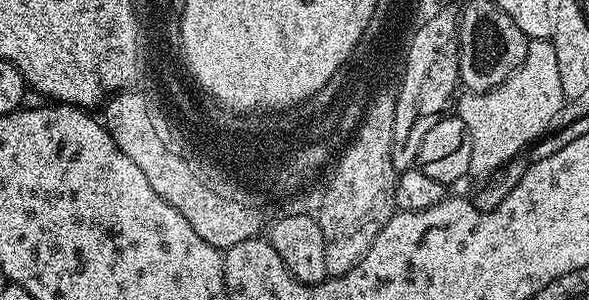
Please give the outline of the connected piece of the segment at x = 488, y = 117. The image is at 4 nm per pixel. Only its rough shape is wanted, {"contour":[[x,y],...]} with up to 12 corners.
{"contour":[[552,41],[507,80],[456,99],[469,174],[533,146],[565,103]]}

